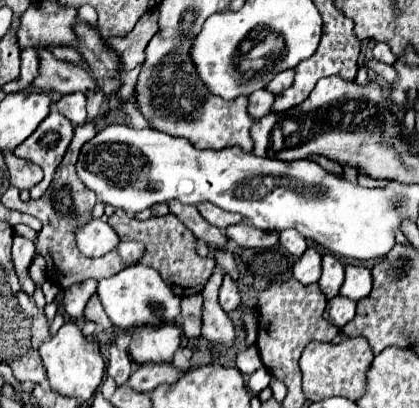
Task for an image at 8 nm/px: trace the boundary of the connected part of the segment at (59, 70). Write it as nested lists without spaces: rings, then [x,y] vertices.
[[[39,49],[41,69],[39,77],[33,81],[37,89],[49,93],[55,91],[59,95],[71,93],[71,89],[97,89],[97,81],[81,67],[73,67],[69,63],[57,61],[51,51]]]

